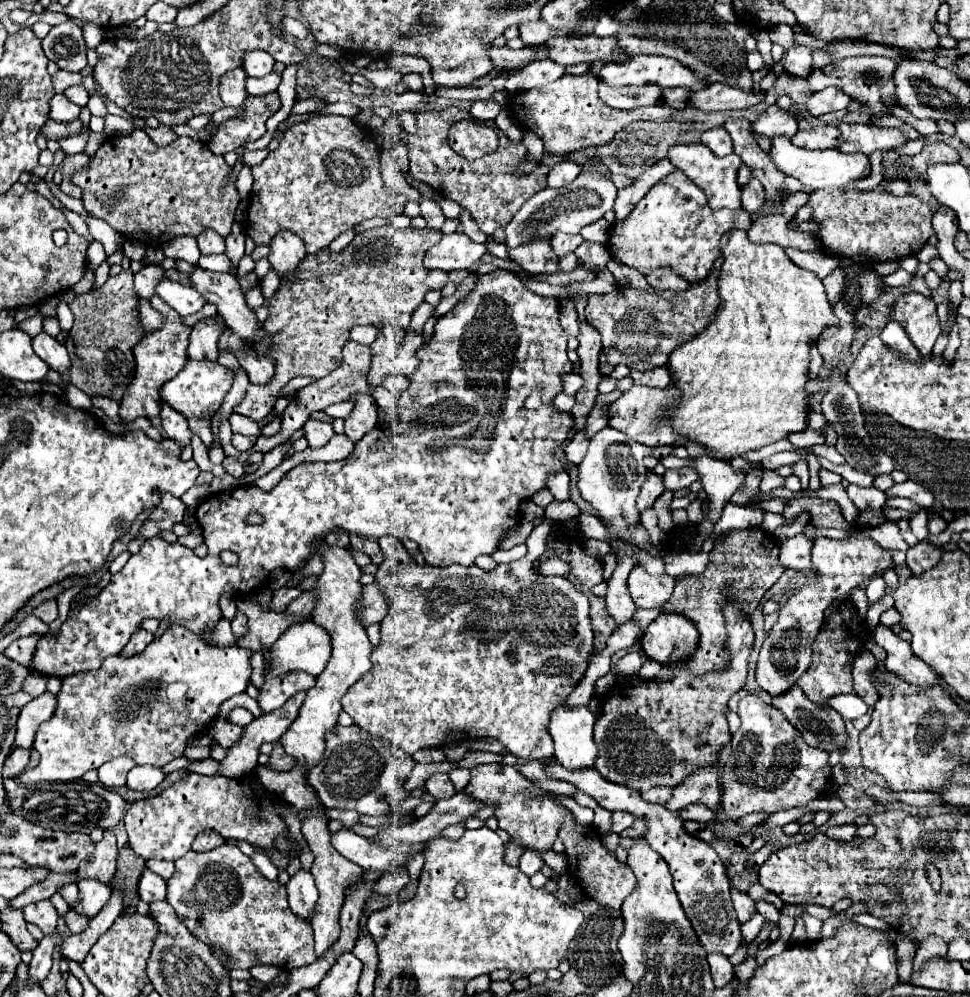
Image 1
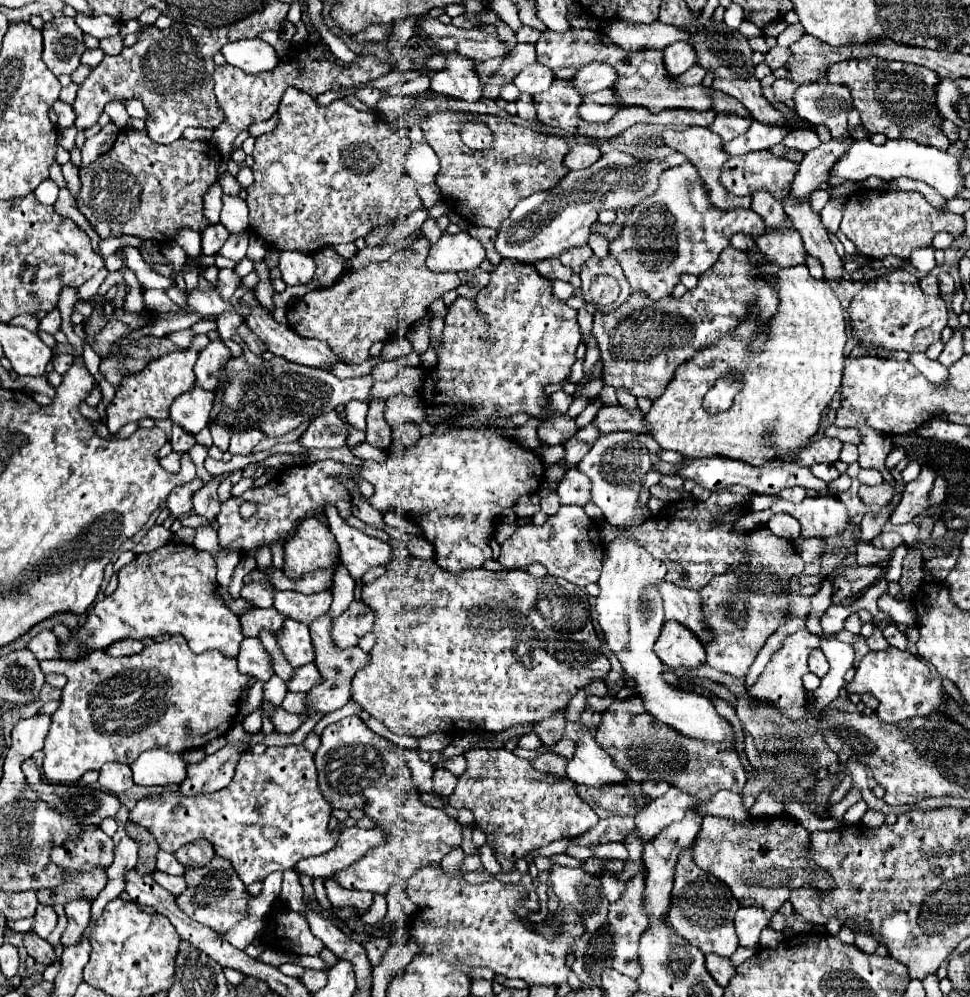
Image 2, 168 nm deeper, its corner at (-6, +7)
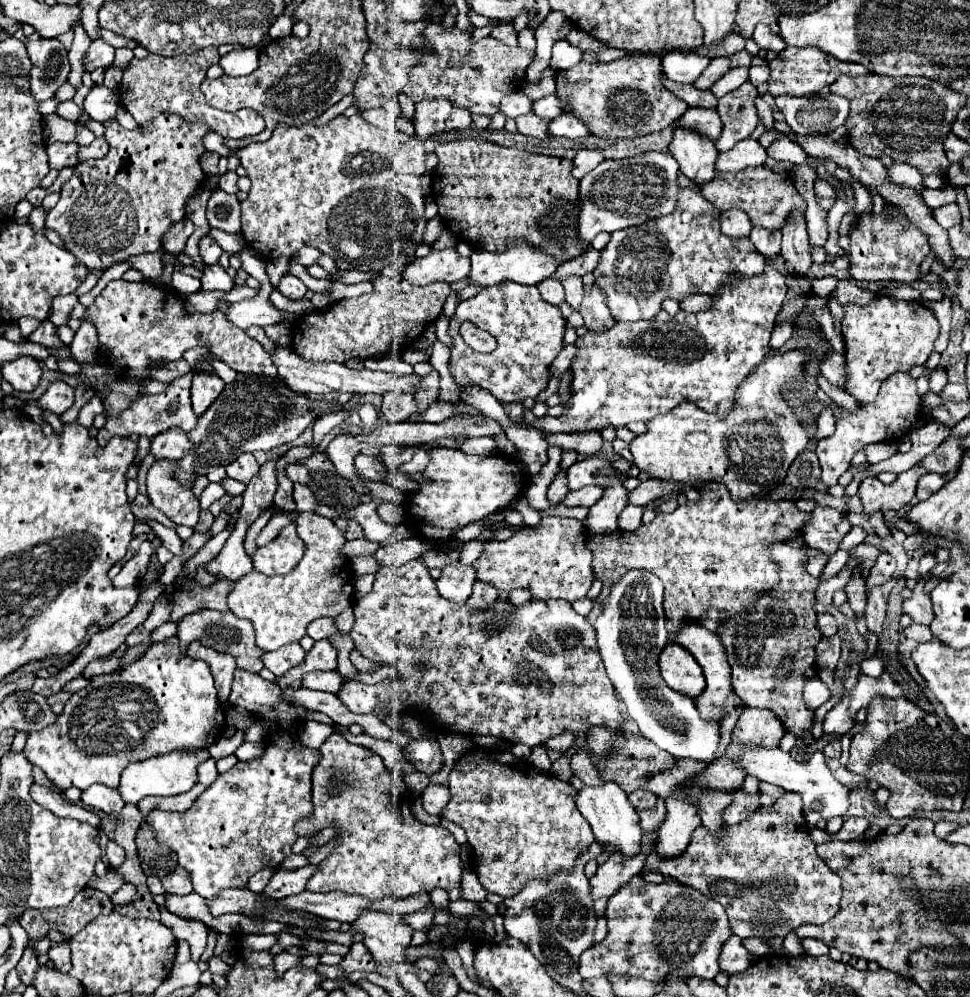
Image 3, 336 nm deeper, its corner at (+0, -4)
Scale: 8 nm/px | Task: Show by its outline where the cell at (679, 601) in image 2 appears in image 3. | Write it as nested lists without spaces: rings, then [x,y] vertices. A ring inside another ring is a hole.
[[[681,620],[677,624],[677,630],[673,632],[673,642],[681,644],[683,648],[687,648],[693,658],[699,662],[699,666],[703,668],[703,674],[705,674],[705,680],[707,680],[707,686],[705,690],[697,696],[697,708],[701,712],[701,716],[705,720],[715,720],[719,722],[727,712],[731,712],[733,708],[741,706],[743,702],[739,700],[739,696],[735,696],[733,692],[733,686],[731,686],[731,668],[729,668],[729,662],[727,662],[727,656],[725,656],[725,648],[721,646],[719,642],[719,636],[711,630],[707,630],[701,622],[697,620]]]

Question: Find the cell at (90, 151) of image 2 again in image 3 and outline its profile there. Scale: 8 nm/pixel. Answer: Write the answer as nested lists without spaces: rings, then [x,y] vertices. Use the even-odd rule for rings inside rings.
[[[95,138],[93,144],[79,150],[79,160],[97,160],[105,156],[105,138]]]

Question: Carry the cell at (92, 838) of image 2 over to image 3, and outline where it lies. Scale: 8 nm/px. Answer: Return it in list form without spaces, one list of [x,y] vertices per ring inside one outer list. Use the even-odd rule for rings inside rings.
[[[107,868],[105,876],[97,876],[97,874],[93,874],[91,880],[87,882],[89,888],[101,890],[101,892],[105,892],[107,896],[113,896],[113,894],[123,886],[123,884],[125,884],[123,876],[119,876],[119,872],[113,872],[111,868]]]

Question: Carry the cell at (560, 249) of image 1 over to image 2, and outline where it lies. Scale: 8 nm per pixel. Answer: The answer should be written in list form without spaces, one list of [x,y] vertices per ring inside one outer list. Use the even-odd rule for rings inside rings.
[[[585,245],[585,247],[575,247],[575,249],[569,249],[561,255],[561,263],[565,267],[569,267],[573,273],[579,273],[581,267],[587,263],[587,259],[593,255],[591,247]]]

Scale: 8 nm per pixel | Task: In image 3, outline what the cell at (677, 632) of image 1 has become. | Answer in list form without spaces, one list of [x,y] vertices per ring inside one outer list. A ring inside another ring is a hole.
[[[669,642],[659,656],[661,678],[677,692],[687,696],[699,696],[705,688],[703,670],[695,658],[679,644]]]

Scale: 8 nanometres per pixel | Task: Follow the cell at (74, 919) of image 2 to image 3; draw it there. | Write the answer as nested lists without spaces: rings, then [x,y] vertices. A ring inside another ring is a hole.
[[[61,940],[57,944],[51,946],[49,950],[49,958],[55,962],[55,968],[61,972],[69,972],[71,970],[71,948],[69,948],[69,940]]]

